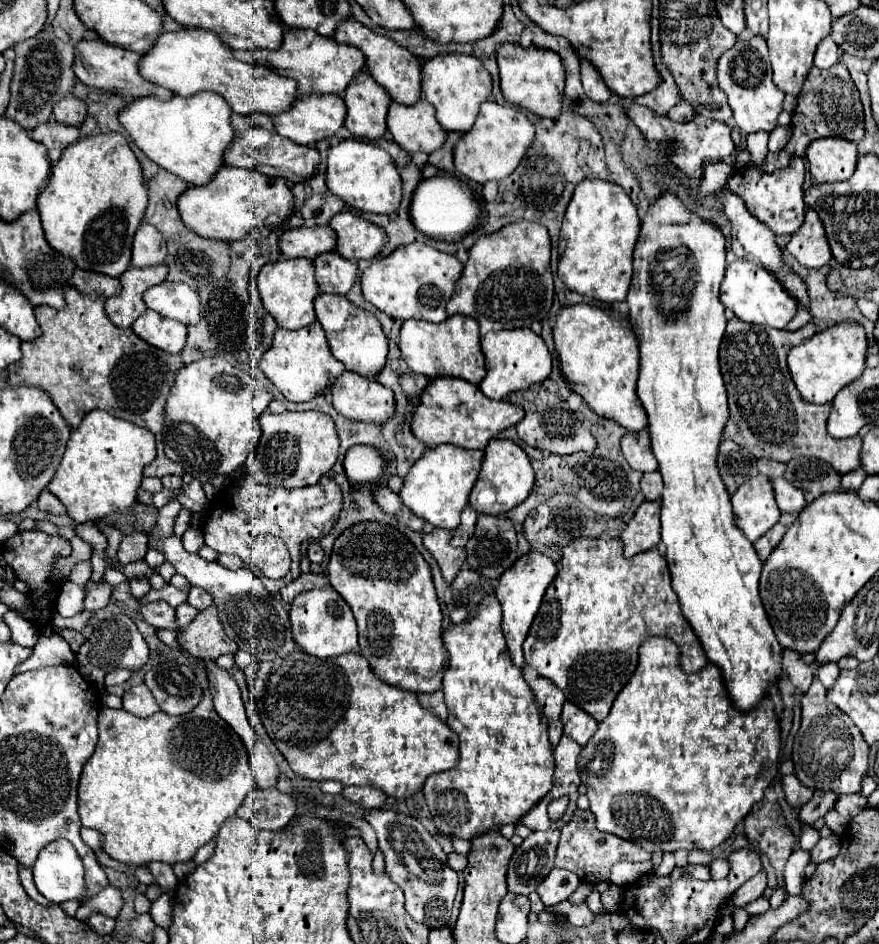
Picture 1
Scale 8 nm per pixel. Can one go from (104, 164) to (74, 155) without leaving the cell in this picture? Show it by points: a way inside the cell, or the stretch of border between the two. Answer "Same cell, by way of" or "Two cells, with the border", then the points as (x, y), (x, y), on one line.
Same cell, by way of (95, 156)

